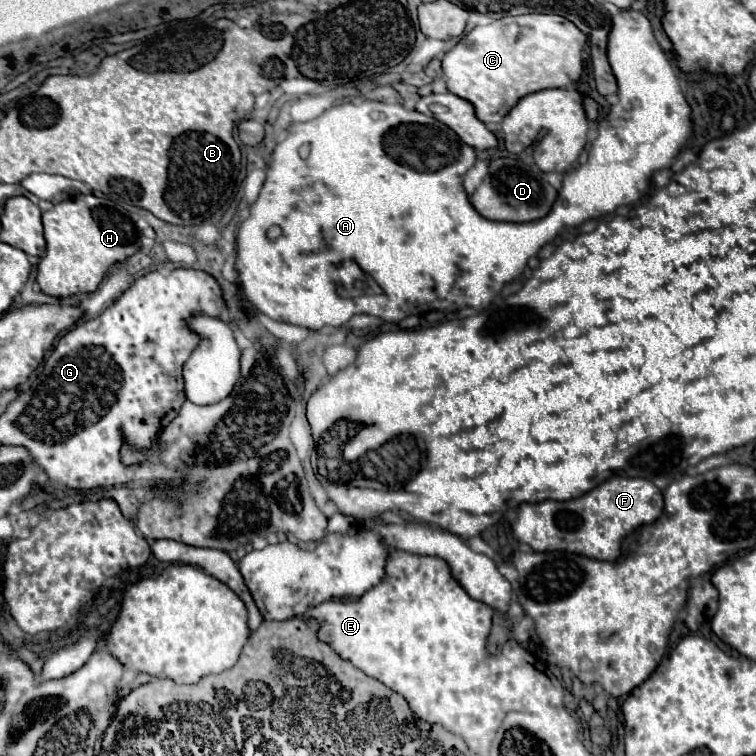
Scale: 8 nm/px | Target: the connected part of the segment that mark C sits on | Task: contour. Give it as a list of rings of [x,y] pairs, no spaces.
[[[527,14],[511,16],[491,22],[489,26],[477,26],[465,34],[453,50],[443,56],[443,72],[447,76],[447,88],[451,94],[467,100],[475,108],[475,116],[483,122],[501,122],[503,116],[519,102],[519,98],[545,88],[565,88],[567,82],[579,82],[583,74],[581,50],[587,36],[569,20],[557,14]]]

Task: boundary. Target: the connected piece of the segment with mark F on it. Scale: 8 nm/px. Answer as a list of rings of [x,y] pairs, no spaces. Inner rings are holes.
[[[611,476],[581,498],[555,502],[545,500],[539,504],[521,504],[517,520],[511,524],[513,538],[529,544],[535,552],[565,550],[583,554],[595,560],[615,560],[619,556],[621,540],[625,534],[641,524],[651,524],[663,510],[661,490],[645,478]]]

